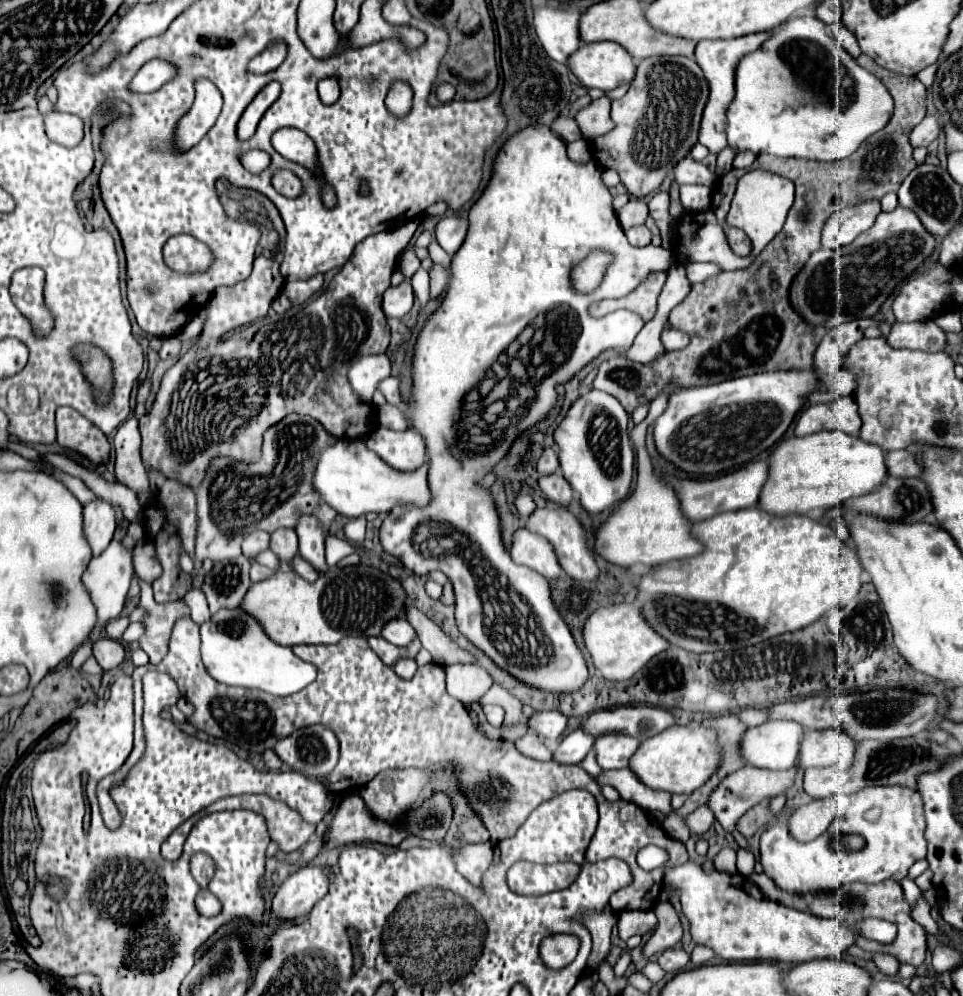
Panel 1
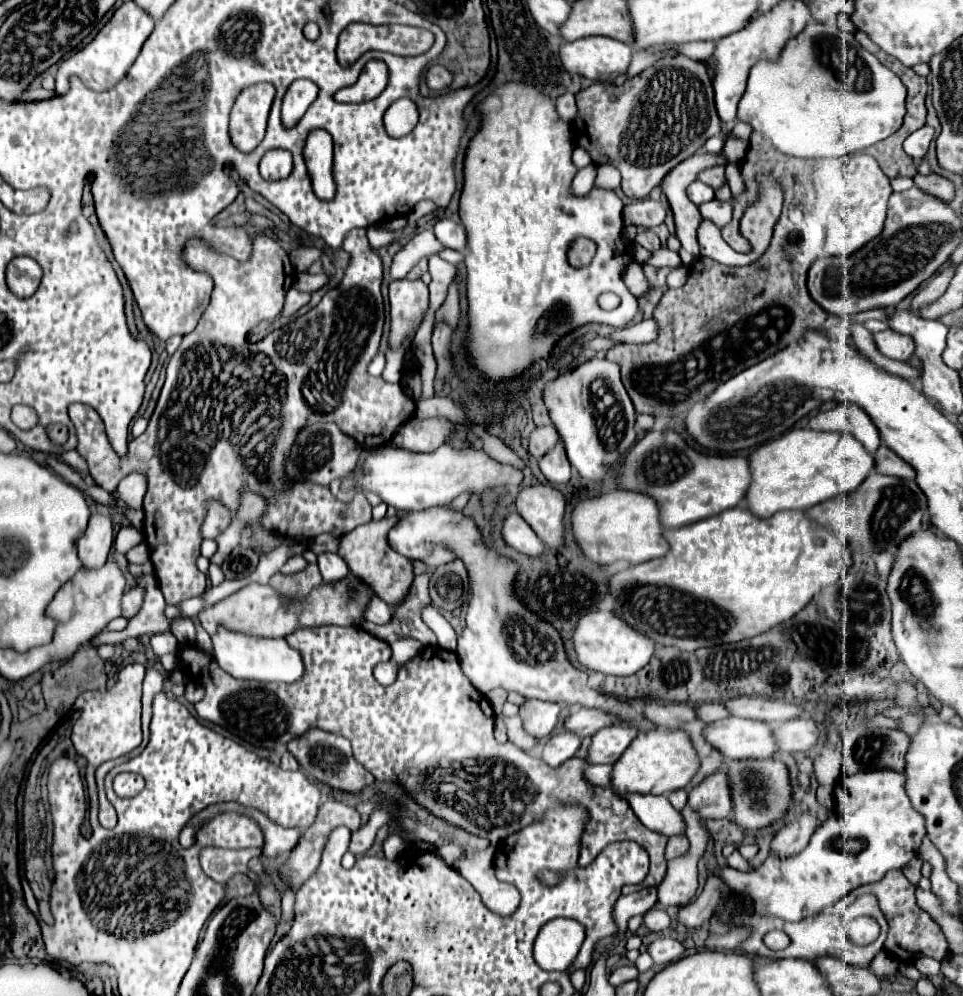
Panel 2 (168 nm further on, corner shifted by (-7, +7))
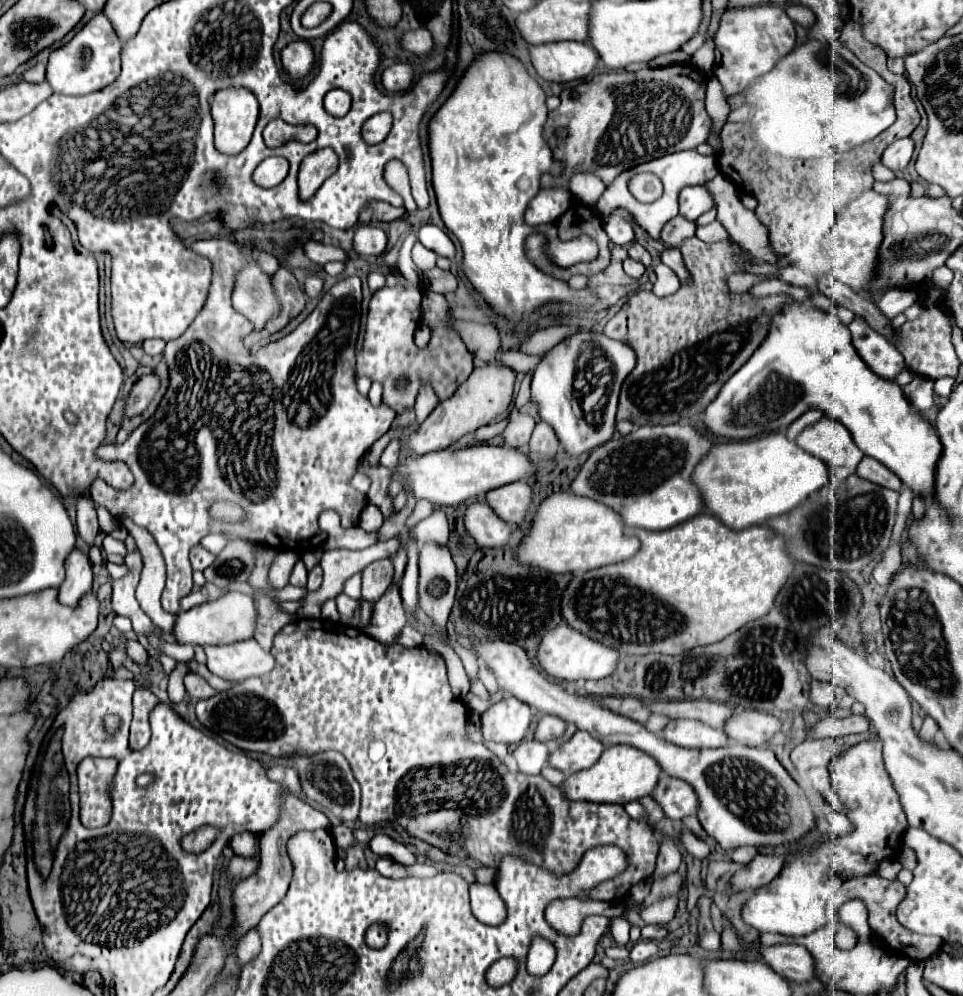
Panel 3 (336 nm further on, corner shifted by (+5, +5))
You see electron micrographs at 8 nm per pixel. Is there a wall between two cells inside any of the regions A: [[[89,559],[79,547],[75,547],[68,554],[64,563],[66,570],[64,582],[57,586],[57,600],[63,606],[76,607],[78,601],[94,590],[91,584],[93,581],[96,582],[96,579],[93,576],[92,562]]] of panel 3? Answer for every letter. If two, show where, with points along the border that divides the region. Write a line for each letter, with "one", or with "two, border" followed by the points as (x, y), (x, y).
A: one

